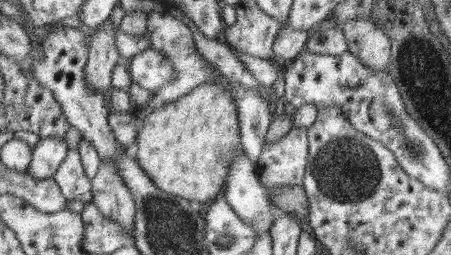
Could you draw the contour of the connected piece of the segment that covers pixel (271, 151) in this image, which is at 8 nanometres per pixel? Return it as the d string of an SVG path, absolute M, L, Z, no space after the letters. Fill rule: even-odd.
M292 127L277 141L266 141L256 163L258 180L265 190L303 186L309 163L309 129Z

